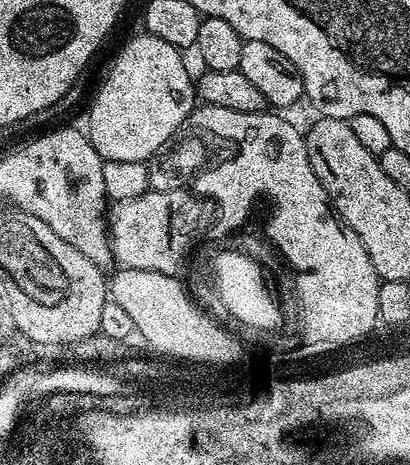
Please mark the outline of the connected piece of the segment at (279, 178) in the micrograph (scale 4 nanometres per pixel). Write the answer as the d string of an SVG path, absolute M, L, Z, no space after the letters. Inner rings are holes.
M208 104L198 105L191 115L192 125L202 126L203 129L210 130L215 137L226 138L227 141L234 142L237 145L237 151L230 158L223 159L218 166L210 165L202 170L193 179L191 186L196 193L202 194L203 197L209 200L220 200L221 206L225 206L225 218L233 218L233 222L241 222L241 214L245 214L245 210L249 210L249 202L253 202L257 198L270 198L277 202L277 214L273 214L273 226L269 226L269 230L273 230L273 238L277 238L277 242L281 242L281 250L285 250L285 254L289 254L289 258L293 258L291 268L295 269L299 274L302 298L305 298L310 322L313 323L313 326L317 326L317 334L313 334L313 340L315 343L320 341L337 342L344 347L349 342L357 342L360 338L367 337L372 332L373 325L378 325L377 309L379 308L379 288L381 287L381 282L378 279L375 268L371 264L371 260L367 256L367 252L363 248L363 244L359 240L359 236L355 236L355 232L341 221L333 209L333 203L329 201L329 194L323 188L323 184L319 184L319 176L315 176L315 172L311 168L311 160L307 156L305 134L302 131L297 131L287 119L280 118L277 114L280 113L262 112L259 114L248 114L247 112L235 112L235 108L223 108L222 106L211 106Z

